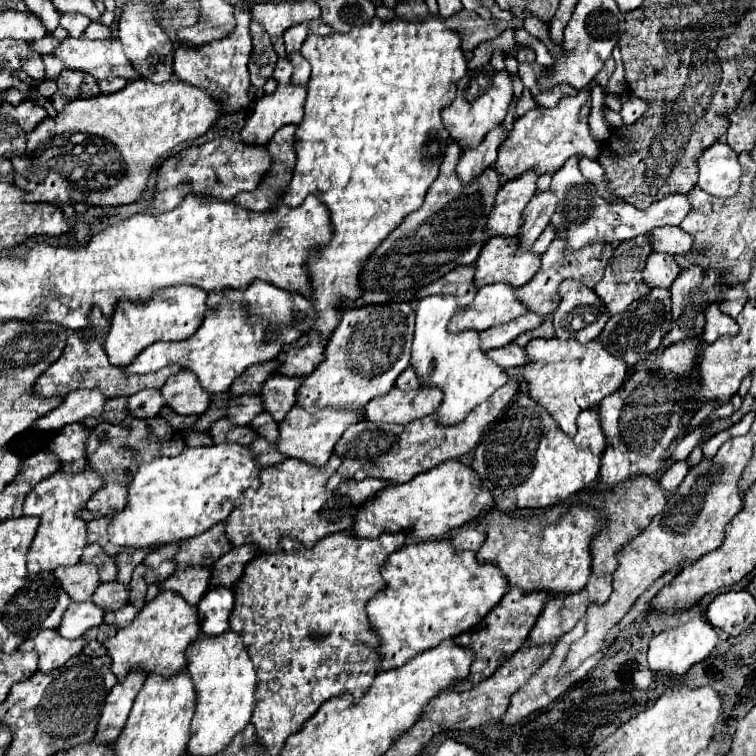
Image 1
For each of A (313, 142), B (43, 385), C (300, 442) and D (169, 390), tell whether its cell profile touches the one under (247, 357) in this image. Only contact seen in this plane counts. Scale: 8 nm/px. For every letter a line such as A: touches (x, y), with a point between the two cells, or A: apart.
A: touches (303, 314)
B: touches (152, 371)
C: apart
D: touches (197, 380)

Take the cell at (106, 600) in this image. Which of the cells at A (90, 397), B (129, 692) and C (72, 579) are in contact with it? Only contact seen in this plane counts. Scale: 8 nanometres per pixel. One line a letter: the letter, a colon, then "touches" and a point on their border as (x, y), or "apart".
A: apart
B: apart
C: touches (94, 592)

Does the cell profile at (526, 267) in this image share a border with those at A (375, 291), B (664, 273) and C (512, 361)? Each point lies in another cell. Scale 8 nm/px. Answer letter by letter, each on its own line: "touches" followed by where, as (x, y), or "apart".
A: touches (481, 249)
B: apart
C: apart

